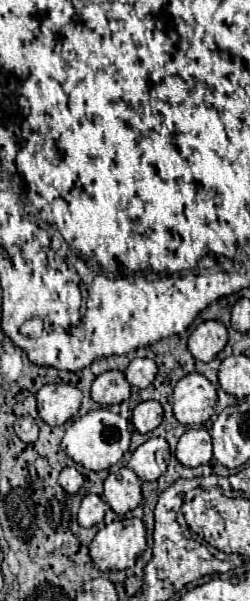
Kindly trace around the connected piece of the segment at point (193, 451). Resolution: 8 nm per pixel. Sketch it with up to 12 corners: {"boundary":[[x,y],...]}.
{"boundary":[[206,430],[182,434],[176,458],[196,468],[212,460],[212,440]]}

